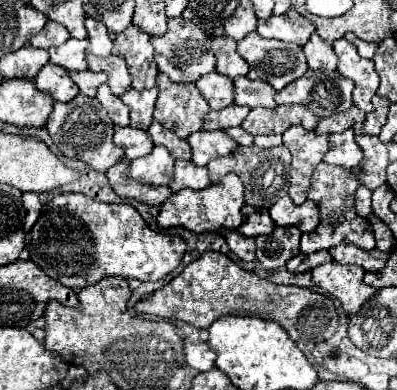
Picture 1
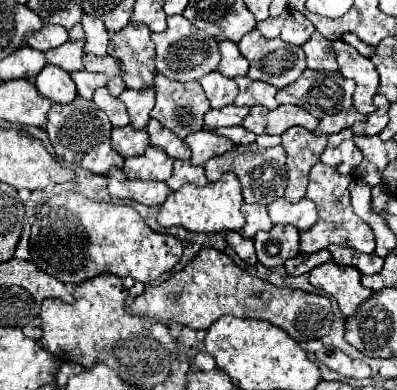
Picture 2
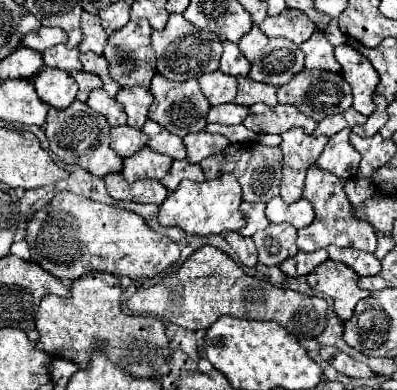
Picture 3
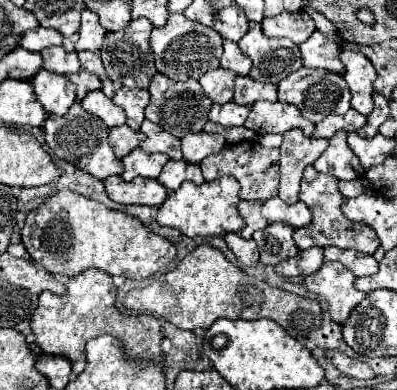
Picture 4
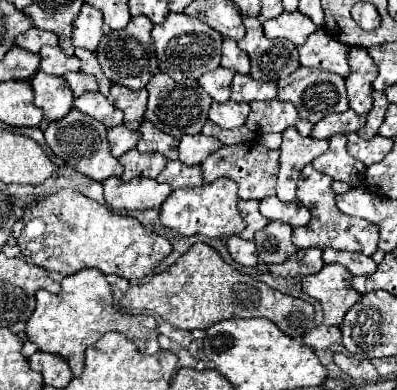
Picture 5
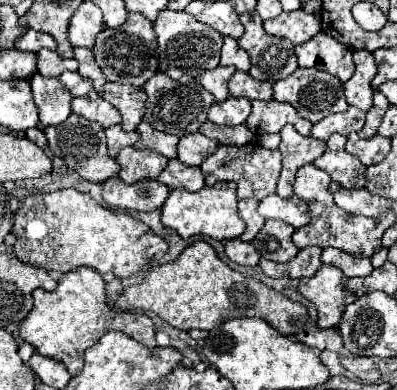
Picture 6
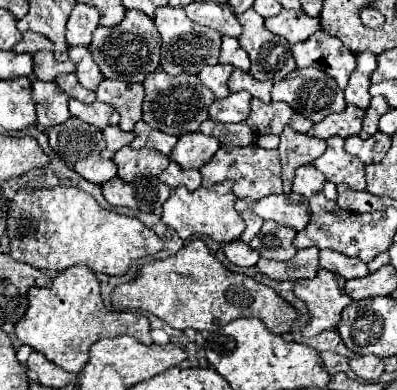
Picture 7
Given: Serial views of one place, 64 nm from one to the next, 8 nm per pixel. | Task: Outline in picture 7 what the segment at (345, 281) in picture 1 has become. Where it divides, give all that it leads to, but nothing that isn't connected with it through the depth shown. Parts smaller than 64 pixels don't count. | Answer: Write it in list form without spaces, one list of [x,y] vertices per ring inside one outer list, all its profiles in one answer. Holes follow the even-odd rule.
[[[324,268],[312,280],[294,282],[294,294],[308,306],[310,314],[306,328],[302,328],[304,336],[316,336],[338,326],[342,310],[352,302],[342,286],[344,280]]]

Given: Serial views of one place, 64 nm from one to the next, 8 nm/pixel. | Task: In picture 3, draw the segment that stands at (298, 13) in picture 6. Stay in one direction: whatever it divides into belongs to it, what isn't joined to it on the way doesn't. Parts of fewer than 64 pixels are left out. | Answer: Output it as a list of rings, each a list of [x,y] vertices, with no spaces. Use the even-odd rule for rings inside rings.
[[[284,10],[282,14],[278,14],[274,18],[266,18],[260,24],[260,30],[266,36],[282,36],[300,46],[302,42],[306,42],[312,36],[316,26],[304,12]]]

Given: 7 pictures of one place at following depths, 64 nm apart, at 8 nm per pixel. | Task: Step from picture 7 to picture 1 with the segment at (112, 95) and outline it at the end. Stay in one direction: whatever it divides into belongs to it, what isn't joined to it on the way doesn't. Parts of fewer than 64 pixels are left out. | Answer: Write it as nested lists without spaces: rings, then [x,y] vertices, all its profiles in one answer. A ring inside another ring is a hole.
[[[130,88],[128,92],[124,92],[120,96],[120,100],[130,108],[130,126],[132,128],[140,128],[140,130],[148,130],[148,126],[152,124],[152,112],[154,112],[154,102],[158,96],[158,88],[150,88],[150,90],[134,90]]]

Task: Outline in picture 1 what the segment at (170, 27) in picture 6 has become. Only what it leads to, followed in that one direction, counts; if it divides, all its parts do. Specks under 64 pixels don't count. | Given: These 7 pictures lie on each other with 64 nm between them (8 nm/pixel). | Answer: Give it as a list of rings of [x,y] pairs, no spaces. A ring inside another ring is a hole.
[[[182,16],[168,18],[168,32],[162,36],[152,36],[152,44],[158,70],[166,74],[172,82],[196,82],[216,68],[216,58],[210,50],[210,36],[200,32],[196,24],[184,20]]]

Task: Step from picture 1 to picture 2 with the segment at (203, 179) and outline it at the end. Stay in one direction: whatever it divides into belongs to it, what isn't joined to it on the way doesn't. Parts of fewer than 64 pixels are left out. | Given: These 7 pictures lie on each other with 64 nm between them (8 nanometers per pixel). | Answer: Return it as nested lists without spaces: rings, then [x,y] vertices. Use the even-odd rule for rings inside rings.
[[[176,160],[174,162],[174,172],[172,176],[166,180],[166,184],[170,186],[170,190],[178,190],[182,184],[192,182],[198,186],[204,186],[208,180],[204,176],[204,168],[202,166],[194,166],[188,160]]]

